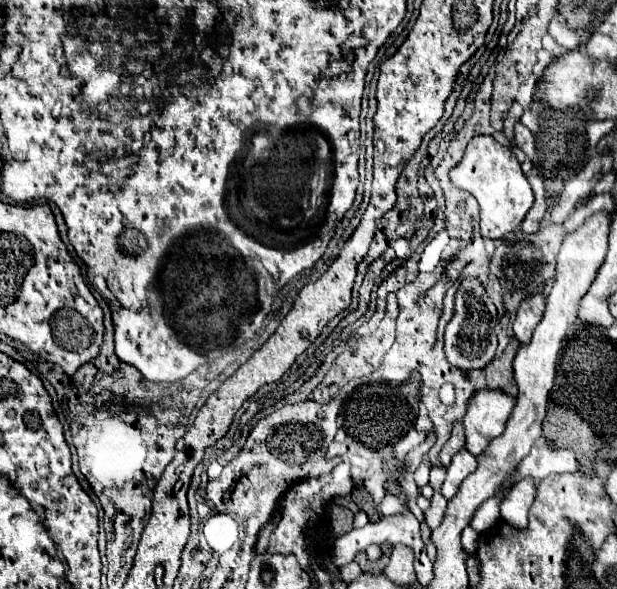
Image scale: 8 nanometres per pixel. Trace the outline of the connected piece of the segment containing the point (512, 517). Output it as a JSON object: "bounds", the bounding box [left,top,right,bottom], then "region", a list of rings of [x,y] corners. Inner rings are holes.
{"bounds":[500,476,534,528],"region":[[[528,476],[528,478],[522,478],[504,498],[500,506],[502,518],[518,528],[524,528],[532,500],[534,500],[534,480]]]}

